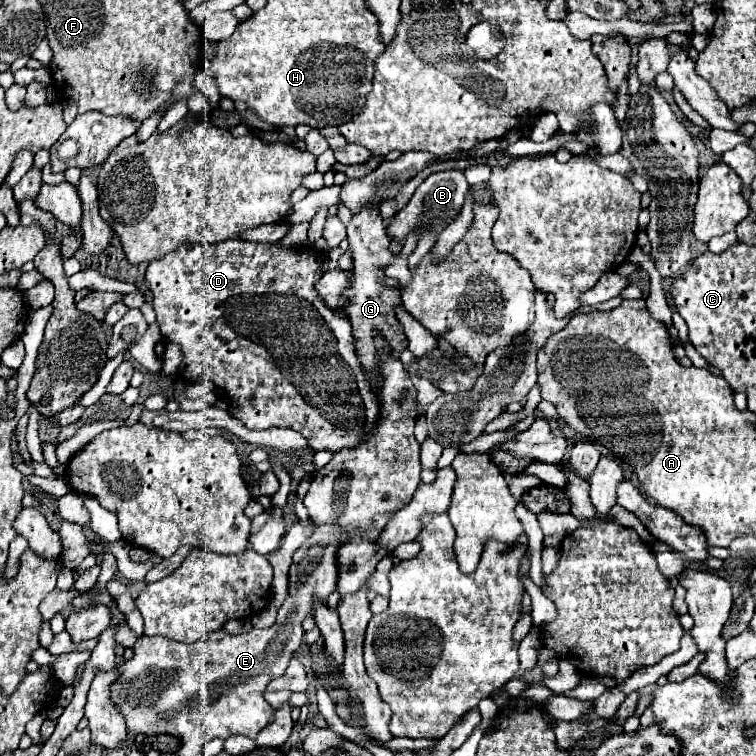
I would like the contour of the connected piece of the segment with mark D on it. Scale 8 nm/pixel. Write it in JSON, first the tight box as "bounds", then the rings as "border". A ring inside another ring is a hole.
{"bounds":[146,240,378,452],"border":[[[224,240],[220,244],[194,244],[194,242],[184,242],[176,250],[168,252],[166,256],[152,260],[146,270],[146,282],[148,288],[154,296],[154,310],[156,318],[162,330],[164,340],[176,342],[182,348],[182,364],[178,366],[180,378],[188,382],[197,380],[210,380],[216,386],[224,388],[230,398],[232,398],[232,414],[240,418],[250,430],[266,430],[266,428],[292,428],[300,432],[312,450],[330,450],[330,452],[340,452],[344,448],[356,448],[360,442],[366,440],[366,434],[374,430],[378,424],[378,400],[374,398],[374,392],[370,390],[370,384],[366,382],[360,362],[356,358],[356,350],[352,346],[352,334],[350,334],[350,322],[344,318],[342,312],[330,310],[326,304],[322,304],[320,294],[314,290],[314,282],[320,278],[320,262],[322,256],[314,248],[278,248],[272,244],[258,244],[258,242],[246,242],[246,240]]]}

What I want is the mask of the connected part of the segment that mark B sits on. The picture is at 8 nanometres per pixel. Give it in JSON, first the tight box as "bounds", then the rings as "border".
{"bounds":[386,170,468,244],"border":[[[444,170],[444,172],[434,172],[430,174],[414,192],[412,200],[406,204],[404,212],[400,210],[398,214],[394,214],[392,222],[386,228],[386,234],[390,240],[404,244],[404,240],[408,238],[408,234],[414,230],[416,238],[420,240],[424,236],[424,232],[434,232],[434,236],[442,234],[442,230],[450,224],[446,218],[456,216],[460,212],[460,208],[466,202],[466,194],[468,194],[468,184],[466,178],[462,176],[460,170]]]}

